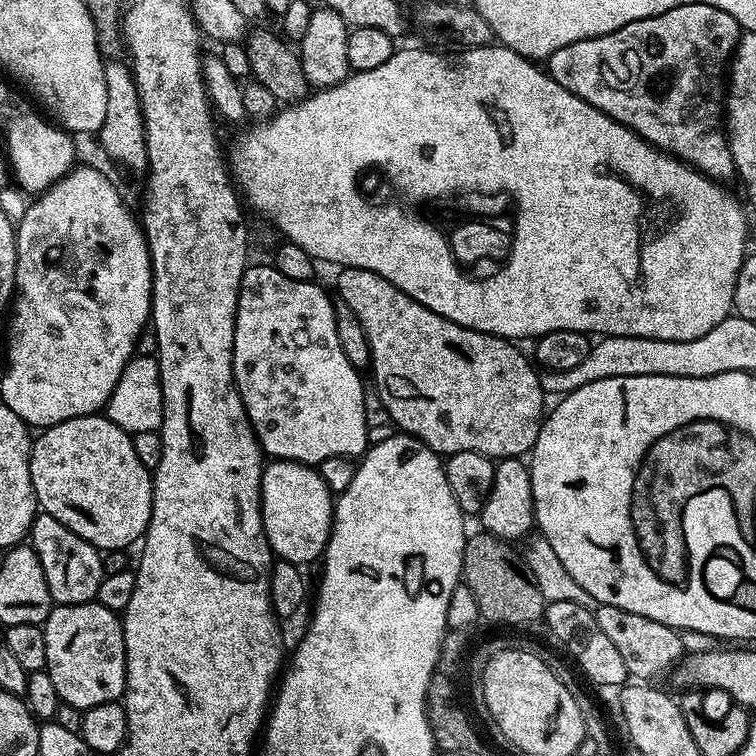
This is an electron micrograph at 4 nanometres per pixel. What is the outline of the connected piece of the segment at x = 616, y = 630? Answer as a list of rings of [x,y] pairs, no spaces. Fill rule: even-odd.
[[[601,604],[595,611],[598,627],[606,633],[606,638],[618,650],[622,658],[622,663],[626,665],[629,677],[636,682],[652,682],[655,676],[660,675],[668,668],[671,669],[685,655],[682,641],[679,637],[679,631],[662,622],[654,622],[654,618],[646,618],[642,614],[630,614],[630,610],[621,610],[618,606]]]

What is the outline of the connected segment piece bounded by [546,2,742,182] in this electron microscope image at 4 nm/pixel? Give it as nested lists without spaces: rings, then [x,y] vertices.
[[[685,2],[674,10],[666,10],[657,16],[630,22],[610,34],[602,34],[594,38],[579,40],[570,46],[562,46],[562,50],[554,50],[554,54],[548,57],[546,71],[548,75],[554,78],[554,82],[558,82],[558,86],[562,86],[566,90],[570,90],[570,94],[590,102],[590,106],[602,110],[602,114],[606,114],[611,120],[617,120],[618,123],[631,128],[647,144],[653,144],[660,151],[667,152],[686,164],[691,164],[696,171],[704,173],[712,181],[728,182],[724,180],[733,179],[736,167],[732,161],[732,151],[728,149],[728,138],[725,129],[722,127],[722,117],[726,112],[726,80],[725,77],[720,77],[720,68],[712,60],[718,59],[720,52],[735,53],[736,44],[740,41],[741,35],[740,24],[734,18],[730,18],[730,14],[726,14],[726,10],[718,10],[718,6],[706,6],[702,2],[696,2],[696,4]]]

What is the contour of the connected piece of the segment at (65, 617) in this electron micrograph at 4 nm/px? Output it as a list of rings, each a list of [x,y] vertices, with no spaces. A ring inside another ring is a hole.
[[[95,602],[56,604],[42,627],[46,638],[46,670],[63,703],[83,710],[123,697],[128,667],[124,657],[124,626],[117,613]]]

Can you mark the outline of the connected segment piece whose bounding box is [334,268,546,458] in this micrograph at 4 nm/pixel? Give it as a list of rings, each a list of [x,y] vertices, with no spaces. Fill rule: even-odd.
[[[340,268],[337,273],[335,295],[346,301],[362,324],[369,342],[370,373],[376,379],[376,392],[401,433],[418,437],[445,457],[455,452],[477,452],[489,458],[520,458],[531,453],[546,412],[546,393],[540,384],[541,373],[529,357],[528,361],[516,352],[513,341],[450,322],[450,318],[434,314],[434,310],[414,302],[414,298],[370,270]]]

